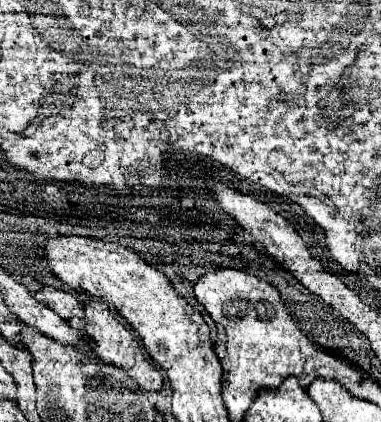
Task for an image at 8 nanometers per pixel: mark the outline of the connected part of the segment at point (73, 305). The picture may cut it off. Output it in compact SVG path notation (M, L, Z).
M44 287L42 291L38 291L34 295L34 299L38 303L48 305L62 319L82 317L82 305L80 305L80 301L74 295L70 295L68 291L60 291L60 289L54 289L54 287Z

